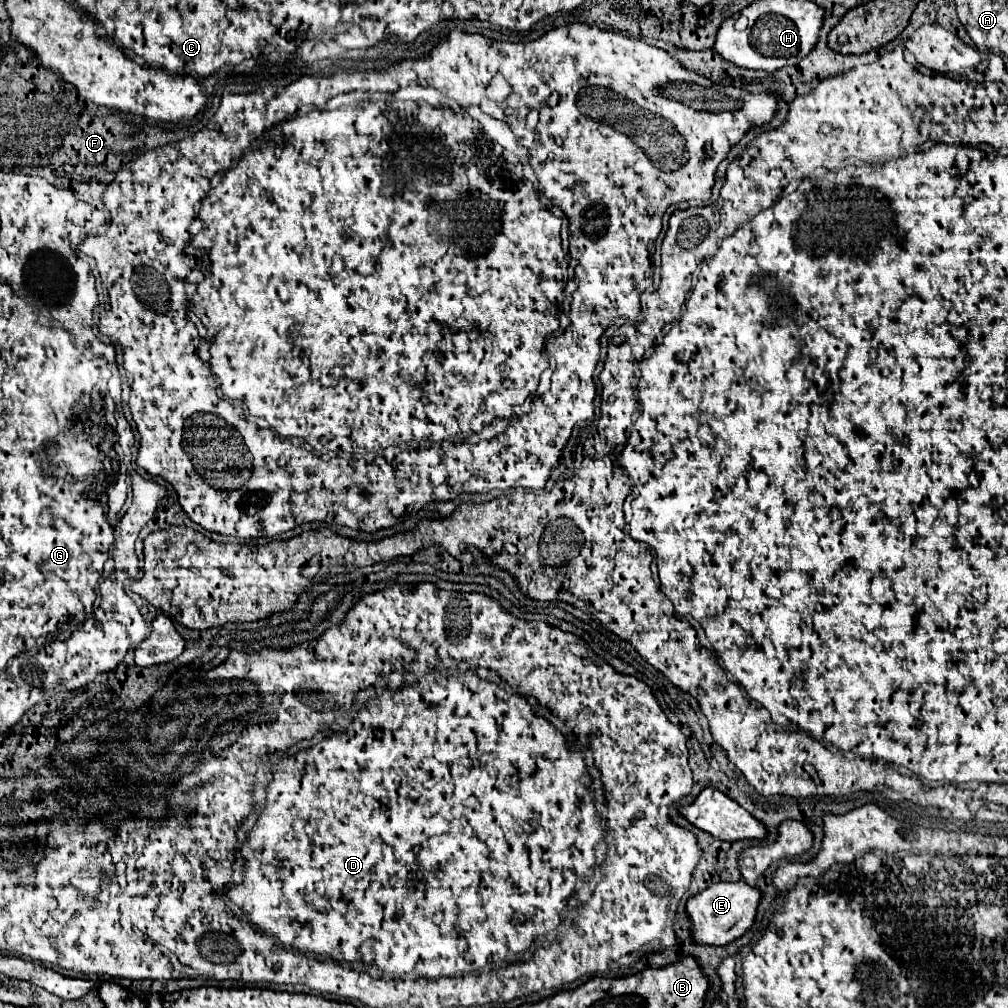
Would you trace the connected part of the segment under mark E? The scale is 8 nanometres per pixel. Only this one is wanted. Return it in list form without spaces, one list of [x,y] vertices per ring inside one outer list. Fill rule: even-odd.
[[[743,880],[717,882],[717,884],[711,884],[697,894],[693,894],[685,906],[685,914],[691,922],[689,932],[691,932],[693,942],[711,944],[711,946],[725,946],[725,944],[737,940],[753,924],[759,900],[761,900],[759,890],[749,886],[749,884],[743,884]]]

